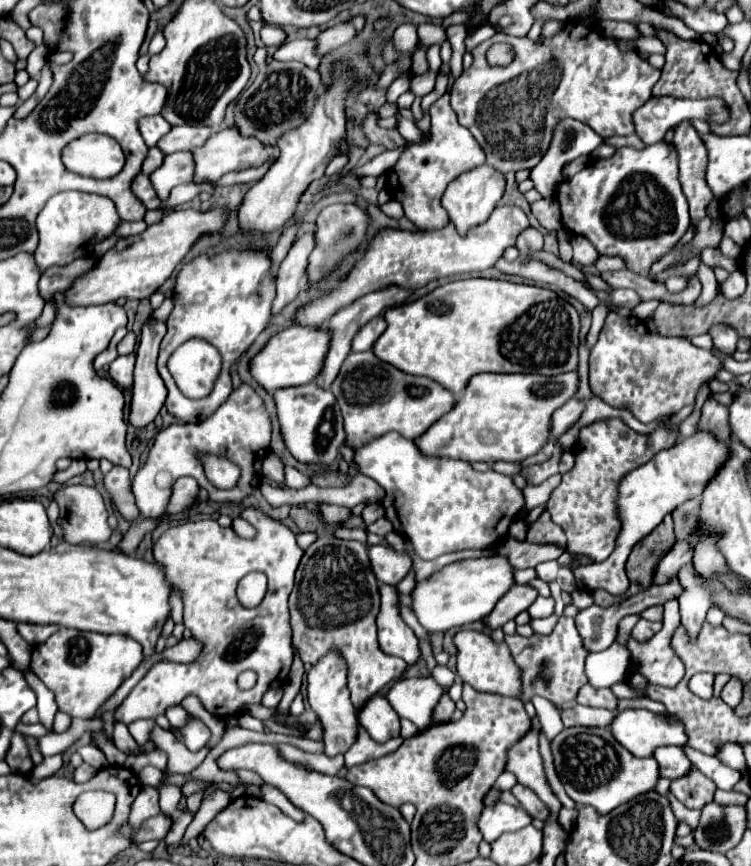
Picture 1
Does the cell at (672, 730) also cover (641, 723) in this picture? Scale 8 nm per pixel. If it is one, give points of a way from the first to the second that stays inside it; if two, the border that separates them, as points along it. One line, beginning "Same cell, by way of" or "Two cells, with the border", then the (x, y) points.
Same cell, by way of (656, 731)

